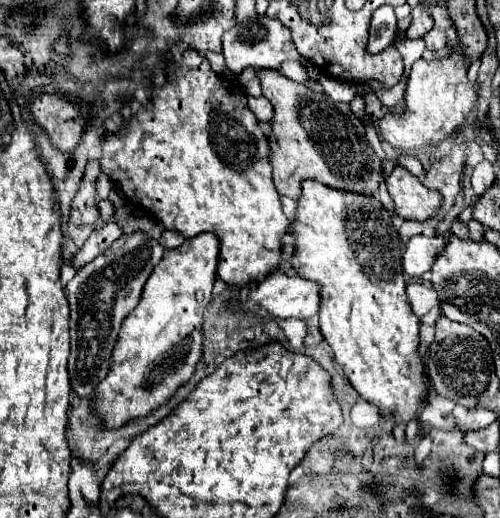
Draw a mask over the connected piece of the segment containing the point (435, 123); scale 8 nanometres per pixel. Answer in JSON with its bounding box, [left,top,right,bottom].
[365,43,479,153]

